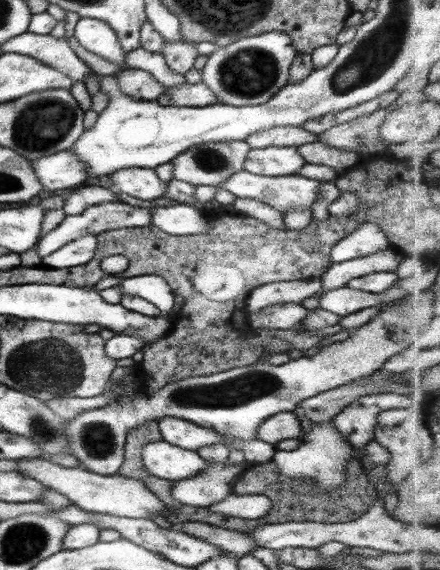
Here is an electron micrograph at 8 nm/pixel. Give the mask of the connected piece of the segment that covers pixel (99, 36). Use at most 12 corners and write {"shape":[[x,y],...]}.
{"shape":[[80,17],[74,38],[86,50],[126,69],[114,30]]}

